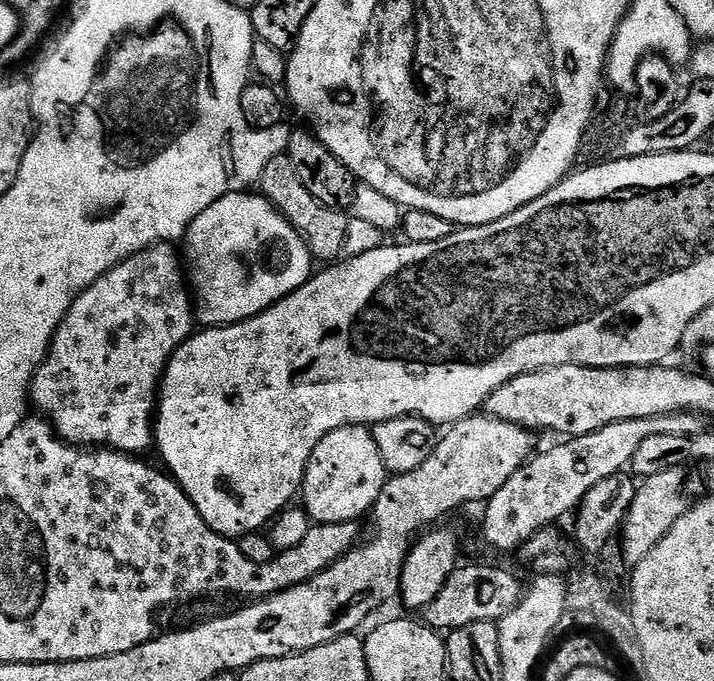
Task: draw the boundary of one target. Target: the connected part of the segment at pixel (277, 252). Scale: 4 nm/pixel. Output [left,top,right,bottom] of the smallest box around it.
[182,191,314,326]

